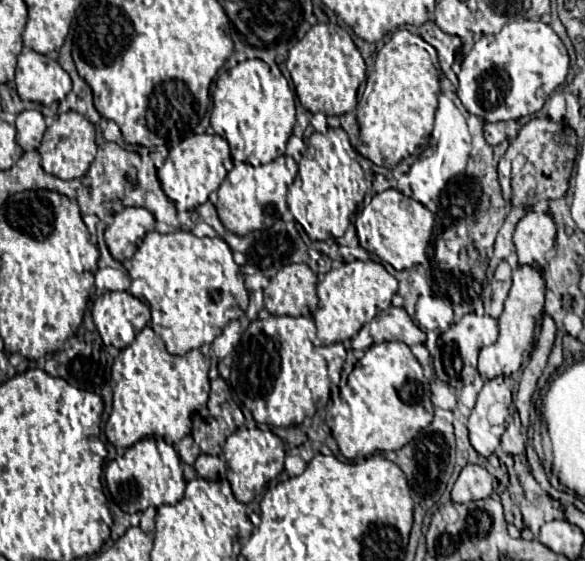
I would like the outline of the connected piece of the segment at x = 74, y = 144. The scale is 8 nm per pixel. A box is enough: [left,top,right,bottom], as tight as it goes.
[38,112,97,180]

